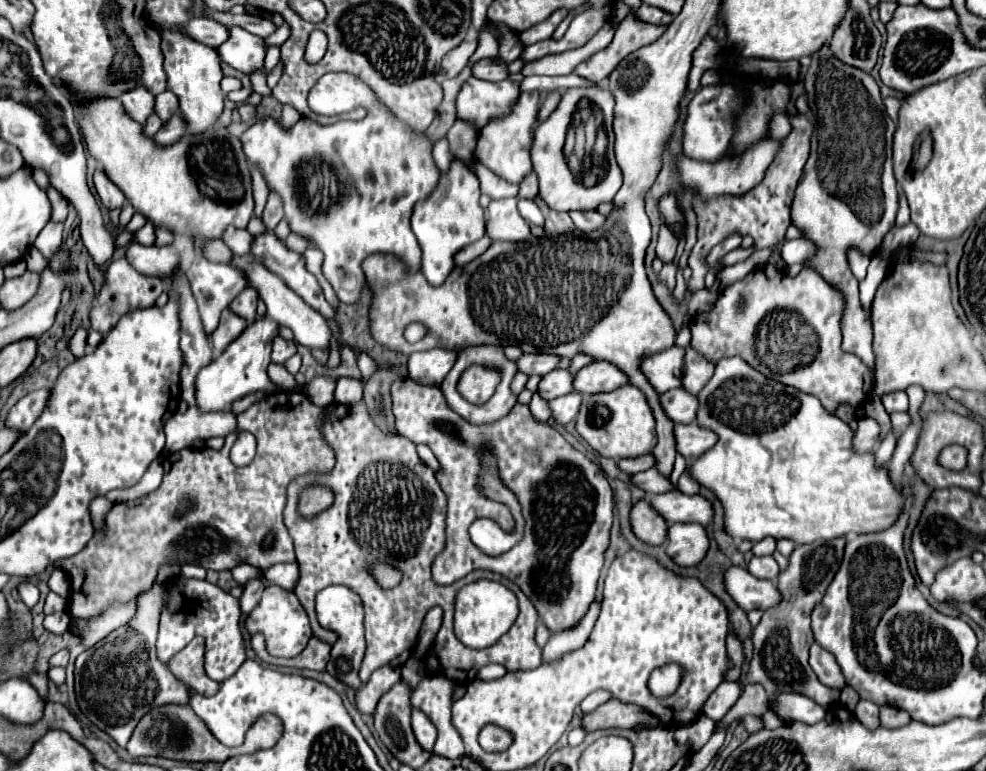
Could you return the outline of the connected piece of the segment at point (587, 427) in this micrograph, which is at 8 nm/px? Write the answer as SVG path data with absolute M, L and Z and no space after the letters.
M624 384L618 390L606 394L584 396L580 404L580 412L576 416L576 432L602 456L620 460L620 458L636 458L642 454L650 454L656 446L656 430L654 416L644 398L644 394L632 386Z

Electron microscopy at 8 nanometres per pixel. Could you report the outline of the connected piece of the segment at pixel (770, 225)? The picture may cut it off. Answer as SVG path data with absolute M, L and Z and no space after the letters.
M800 112L788 114L788 120L792 124L792 130L784 140L780 140L780 152L776 154L772 166L768 166L768 174L764 174L764 182L760 182L760 186L754 186L752 190L748 190L748 194L742 194L740 198L732 198L730 194L724 194L724 198L708 198L708 202L696 202L694 212L698 218L698 242L688 258L688 266L692 268L692 278L688 282L690 294L704 288L704 276L708 272L706 266L708 252L734 230L740 232L742 236L750 234L758 250L764 248L776 250L778 244L784 240L786 228L790 226L790 204L794 198L796 184L802 176L804 164L808 160L810 132L812 132L812 124Z

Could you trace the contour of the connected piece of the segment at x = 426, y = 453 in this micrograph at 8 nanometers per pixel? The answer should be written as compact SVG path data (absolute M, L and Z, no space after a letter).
M418 444L418 448L416 448L416 452L418 452L418 458L426 464L426 466L430 466L430 468L434 468L434 470L438 470L438 460L434 458L434 454L432 454L432 450L426 446L426 444Z

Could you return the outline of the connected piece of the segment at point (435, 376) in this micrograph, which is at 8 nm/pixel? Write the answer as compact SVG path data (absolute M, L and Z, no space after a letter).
M434 348L428 352L414 352L408 358L408 376L426 386L440 386L452 370L452 362L456 362L454 350Z

